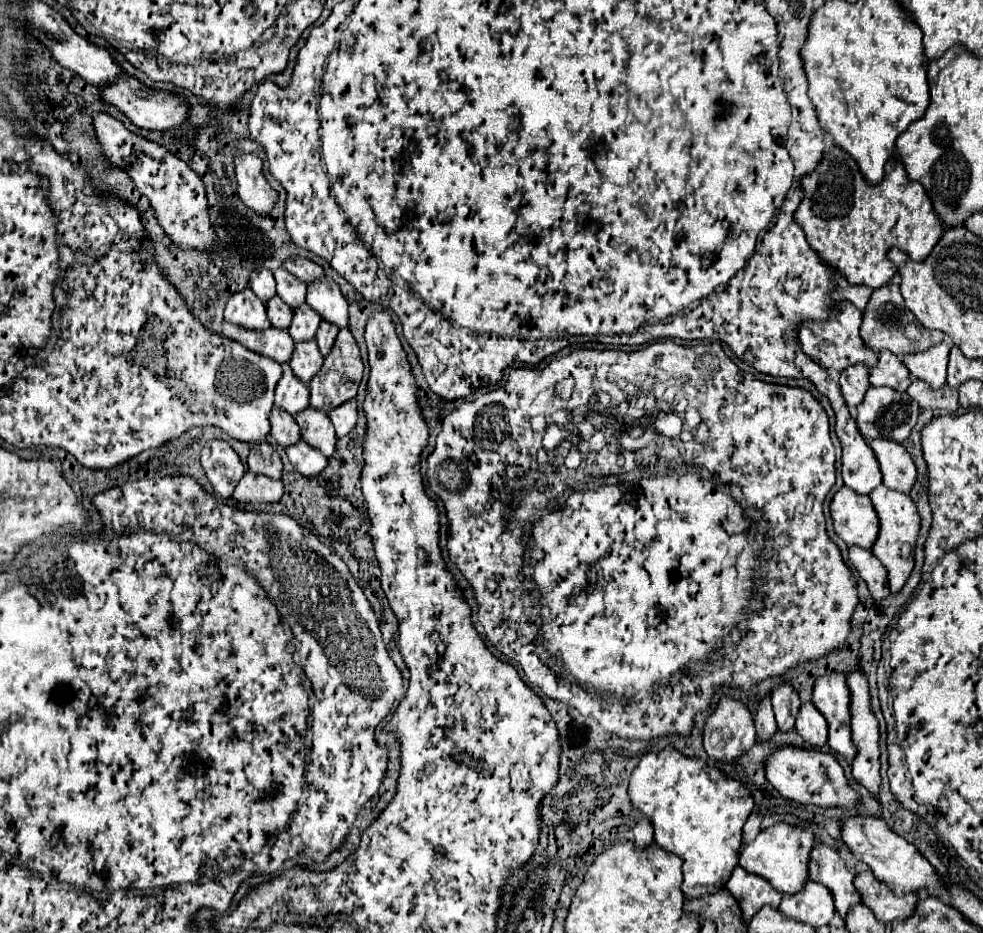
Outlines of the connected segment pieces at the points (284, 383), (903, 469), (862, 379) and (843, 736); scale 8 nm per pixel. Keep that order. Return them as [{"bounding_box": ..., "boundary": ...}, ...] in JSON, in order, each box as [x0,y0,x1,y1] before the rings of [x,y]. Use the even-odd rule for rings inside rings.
[{"bounding_box":[276,362,308,414],"boundary":[[[288,362],[282,364],[282,378],[276,384],[276,406],[286,410],[288,414],[298,414],[300,410],[308,408],[308,386],[300,382],[294,374]]]},{"bounding_box":[868,438,916,494],"boundary":[[[882,438],[868,440],[868,446],[876,454],[884,486],[908,494],[916,482],[916,466],[906,448],[898,442],[888,442]]]},{"bounding_box":[838,364,870,406],"boundary":[[[864,364],[848,366],[848,370],[840,372],[838,386],[842,390],[842,396],[848,406],[858,406],[864,400],[866,390],[870,388],[868,382],[868,368]]]},{"bounding_box":[812,672,856,762],"boundary":[[[830,672],[816,678],[812,704],[828,722],[828,746],[852,762],[856,748],[850,738],[850,690],[846,686],[846,676]]]}]

